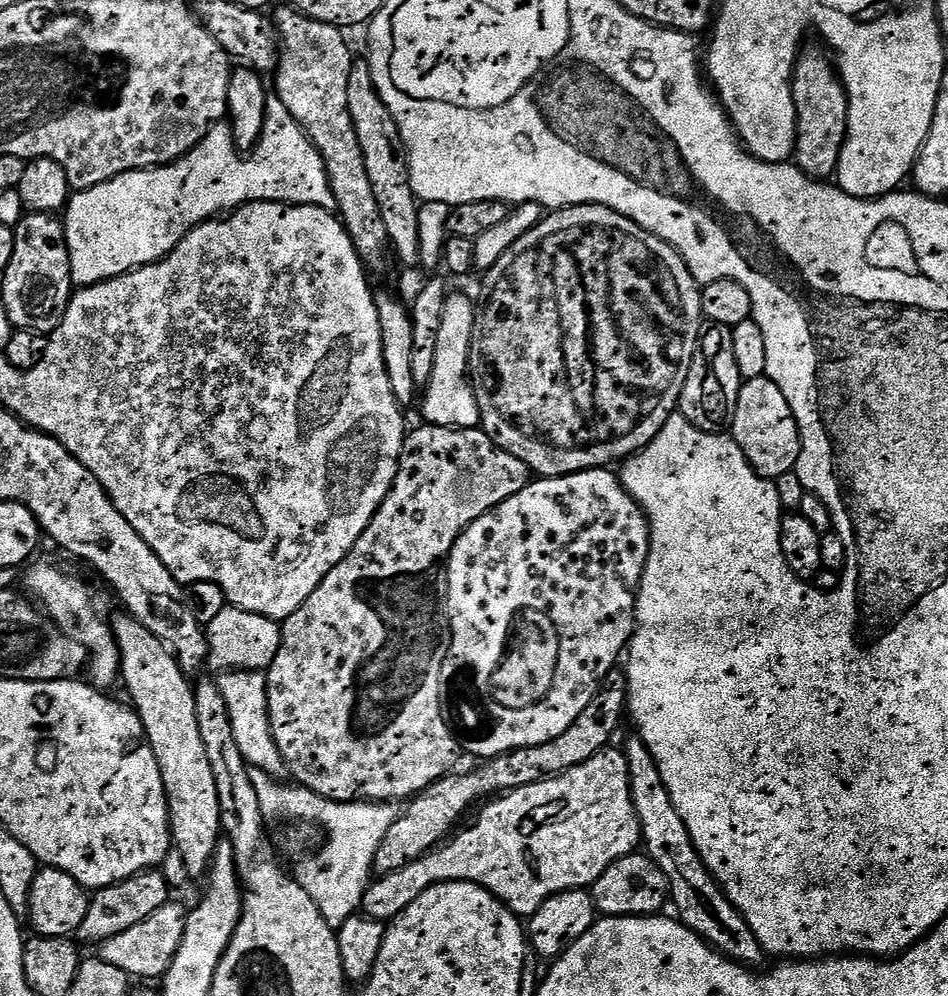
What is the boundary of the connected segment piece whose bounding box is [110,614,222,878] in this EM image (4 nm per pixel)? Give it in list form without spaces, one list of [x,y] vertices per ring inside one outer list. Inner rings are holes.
[[[127,614],[111,617],[112,636],[120,651],[120,674],[122,684],[128,687],[132,695],[131,707],[142,718],[142,726],[148,735],[154,758],[158,758],[158,770],[162,774],[164,789],[168,795],[168,812],[170,815],[170,835],[174,841],[175,851],[179,852],[184,871],[189,877],[207,877],[212,859],[222,843],[222,810],[218,798],[218,786],[214,782],[214,766],[206,755],[206,742],[202,742],[202,730],[198,728],[198,710],[196,709],[196,689],[193,681],[188,681],[189,673],[181,668],[176,655],[165,646],[136,617]]]

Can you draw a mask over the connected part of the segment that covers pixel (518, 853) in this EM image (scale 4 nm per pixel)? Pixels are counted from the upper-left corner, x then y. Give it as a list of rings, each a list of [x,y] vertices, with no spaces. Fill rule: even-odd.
[[[616,746],[605,748],[594,758],[551,780],[515,788],[514,791],[485,803],[481,808],[484,809],[481,810],[480,817],[469,828],[461,827],[455,835],[425,856],[410,862],[410,866],[402,866],[402,870],[385,876],[377,875],[369,883],[364,895],[363,915],[391,922],[404,913],[410,902],[414,902],[414,898],[418,898],[434,885],[451,880],[465,880],[482,886],[492,896],[497,896],[517,916],[531,918],[542,906],[542,902],[546,902],[554,894],[575,888],[591,889],[593,882],[614,861],[633,855],[642,844],[640,819],[636,816],[632,786],[628,780],[628,763],[623,751]]]

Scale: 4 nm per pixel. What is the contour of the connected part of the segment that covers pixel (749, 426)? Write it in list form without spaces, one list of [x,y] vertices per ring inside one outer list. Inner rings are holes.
[[[765,375],[741,383],[738,406],[734,410],[734,422],[730,429],[730,435],[742,450],[742,454],[746,454],[746,458],[752,463],[757,474],[763,476],[765,480],[776,482],[787,477],[784,475],[795,469],[800,457],[800,431],[796,425],[794,414],[790,410],[790,402],[786,402],[786,394],[782,394],[782,390],[778,390],[776,383]]]

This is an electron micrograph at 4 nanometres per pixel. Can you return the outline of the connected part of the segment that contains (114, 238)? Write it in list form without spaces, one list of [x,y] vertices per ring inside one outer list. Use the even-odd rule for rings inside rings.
[[[279,98],[269,99],[264,132],[250,154],[242,154],[236,147],[231,123],[221,122],[210,129],[198,146],[170,164],[123,172],[84,192],[76,192],[69,199],[62,216],[72,267],[72,283],[76,286],[97,284],[163,260],[174,250],[174,246],[178,246],[178,242],[182,242],[182,238],[186,238],[188,232],[205,220],[231,213],[257,200],[273,200],[275,204],[312,204],[316,208],[336,212],[334,190],[320,152]]]

